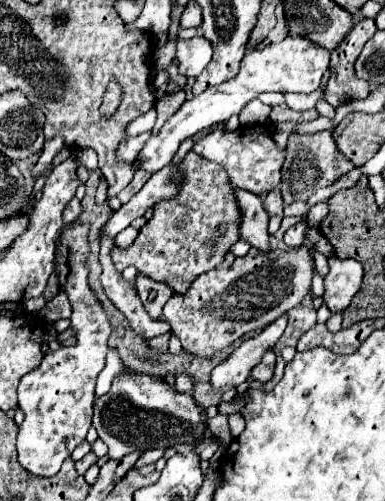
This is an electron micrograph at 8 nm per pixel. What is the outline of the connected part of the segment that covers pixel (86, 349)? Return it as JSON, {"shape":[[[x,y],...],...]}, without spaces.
{"shape":[[[75,220],[67,224],[59,236],[59,252],[55,258],[55,272],[59,276],[59,292],[65,292],[73,314],[69,328],[75,332],[75,344],[59,348],[43,358],[41,366],[25,374],[19,384],[19,408],[25,414],[17,434],[17,460],[33,476],[55,476],[63,460],[85,440],[93,416],[95,380],[105,368],[107,338],[111,334],[109,318],[103,312],[101,302],[89,288],[89,224]]]}

